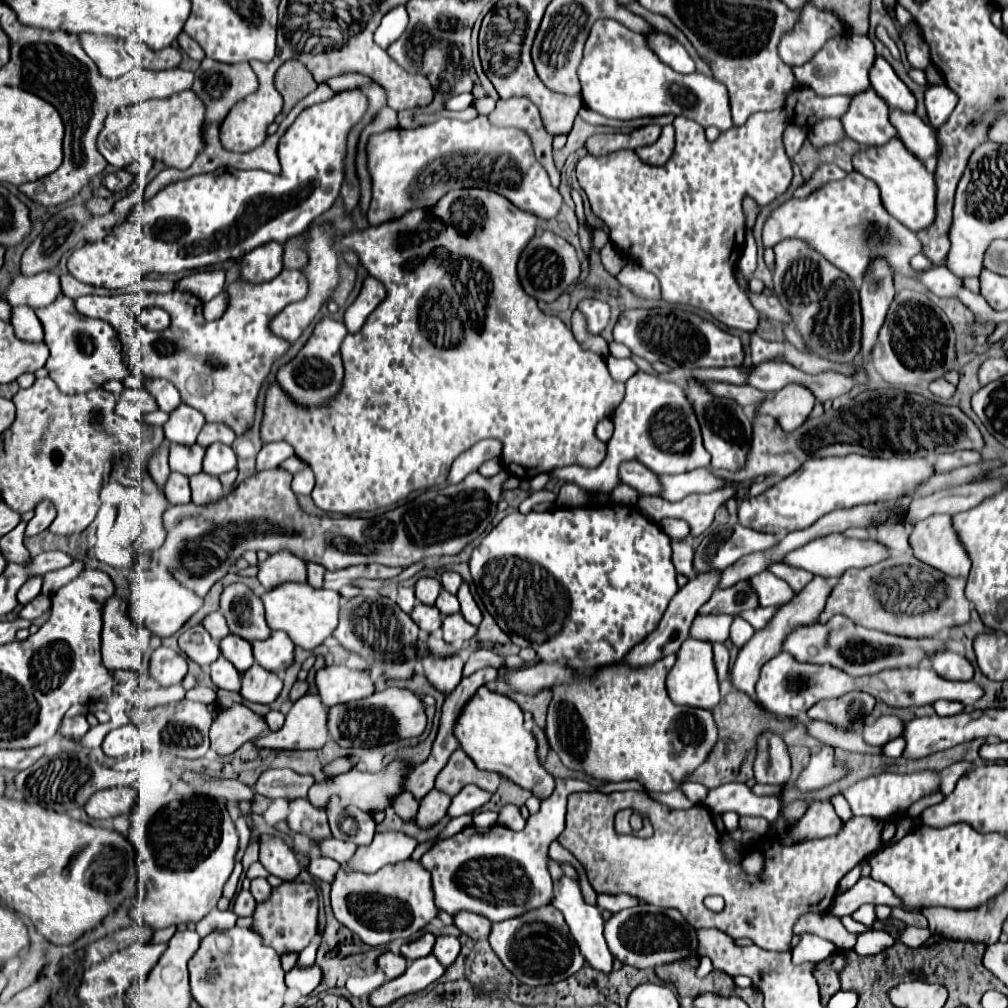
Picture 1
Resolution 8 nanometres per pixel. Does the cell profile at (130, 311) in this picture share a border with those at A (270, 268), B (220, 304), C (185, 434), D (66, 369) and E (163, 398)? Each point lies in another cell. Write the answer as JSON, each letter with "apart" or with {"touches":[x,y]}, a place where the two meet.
{"A":{"touches":[260,283]},"B":{"touches":[224,311]},"C":{"touches":[195,409]},"D":{"touches":[90,317]},"E":{"touches":[171,383]}}

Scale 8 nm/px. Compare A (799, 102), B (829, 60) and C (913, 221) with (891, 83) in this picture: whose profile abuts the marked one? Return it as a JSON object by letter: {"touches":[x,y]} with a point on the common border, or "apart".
{"A":"apart","B":{"touches":[869,72]},"C":"apart"}

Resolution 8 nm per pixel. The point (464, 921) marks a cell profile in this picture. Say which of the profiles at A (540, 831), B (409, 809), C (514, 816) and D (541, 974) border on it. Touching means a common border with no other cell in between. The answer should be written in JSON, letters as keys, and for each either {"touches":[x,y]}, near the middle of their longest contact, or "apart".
{"A":{"touches":[474,912]},"B":"apart","C":"apart","D":{"touches":[490,930]}}

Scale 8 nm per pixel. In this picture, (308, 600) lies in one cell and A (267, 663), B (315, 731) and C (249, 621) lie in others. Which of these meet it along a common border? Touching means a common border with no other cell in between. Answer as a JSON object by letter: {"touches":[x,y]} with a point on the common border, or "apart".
{"A":{"touches":[286,634]},"B":"apart","C":{"touches":[264,612]}}

